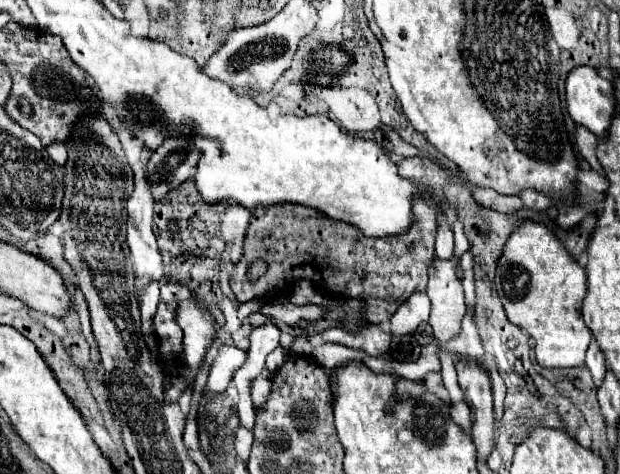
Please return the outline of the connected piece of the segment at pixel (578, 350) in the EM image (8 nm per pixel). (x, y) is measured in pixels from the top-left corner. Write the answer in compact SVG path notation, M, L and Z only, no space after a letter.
M522 221L506 241L504 253L496 269L496 291L504 305L506 317L516 327L522 327L536 341L536 363L546 369L568 369L584 365L588 345L592 341L590 331L582 323L582 301L586 297L586 271L568 255L558 237L542 223Z

